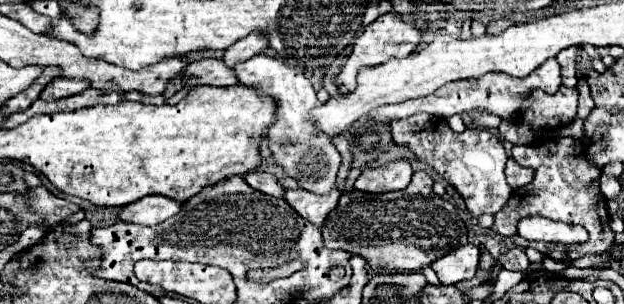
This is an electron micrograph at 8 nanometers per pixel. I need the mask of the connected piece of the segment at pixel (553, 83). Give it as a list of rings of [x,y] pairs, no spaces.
[[[549,59],[543,63],[543,69],[533,71],[529,77],[516,78],[501,72],[487,73],[480,78],[469,79],[469,81],[453,81],[447,83],[445,87],[437,89],[435,93],[427,95],[427,97],[419,97],[419,99],[407,99],[401,103],[393,103],[393,105],[381,105],[379,109],[373,109],[369,113],[369,119],[375,123],[383,123],[383,125],[391,125],[397,119],[405,119],[417,113],[429,113],[435,117],[451,117],[455,113],[465,113],[469,109],[485,109],[493,115],[499,115],[503,119],[511,117],[521,103],[521,95],[525,95],[531,89],[543,89],[545,93],[555,93],[561,87],[561,75],[559,75],[559,63],[555,59]]]

